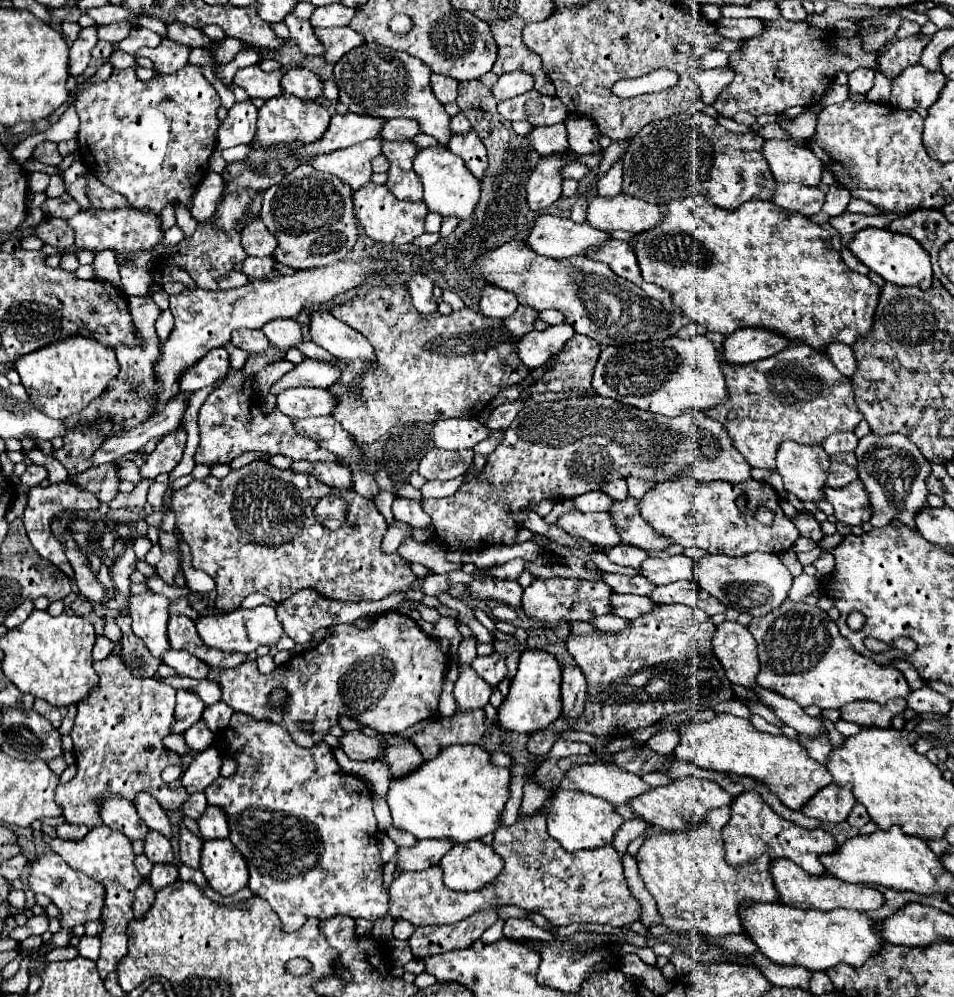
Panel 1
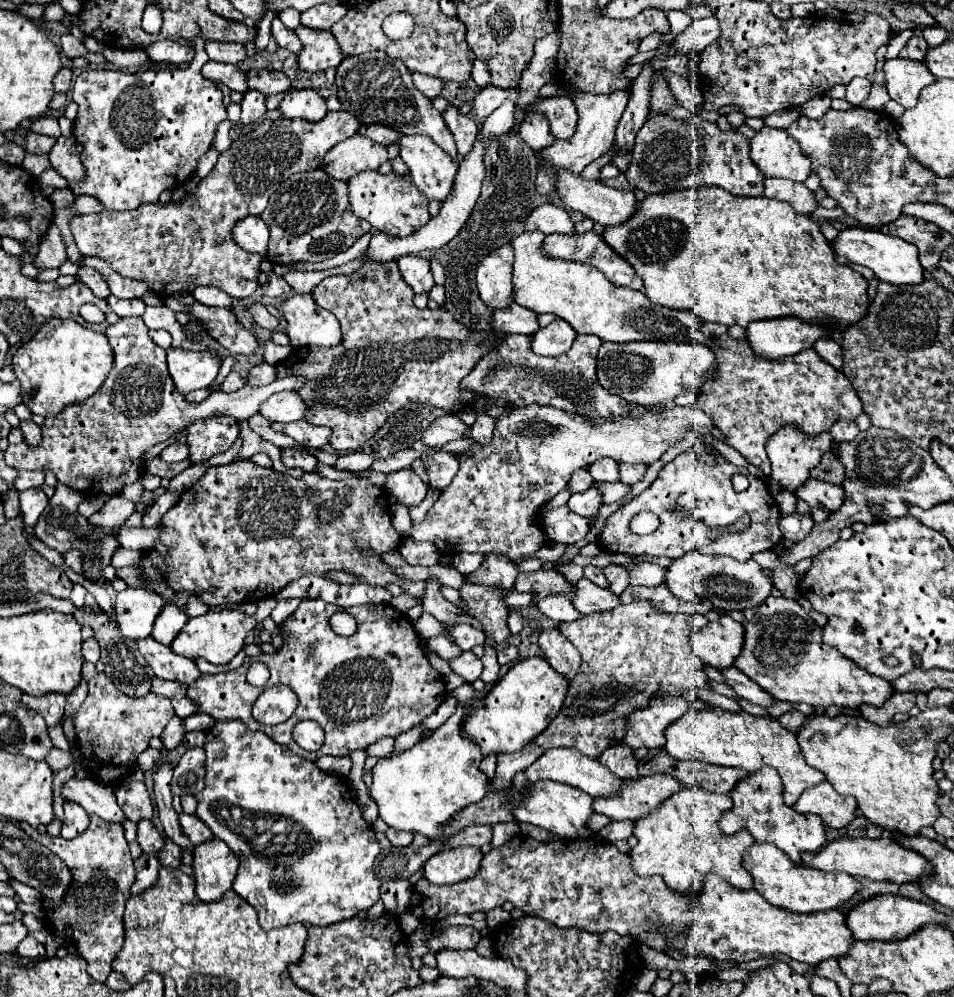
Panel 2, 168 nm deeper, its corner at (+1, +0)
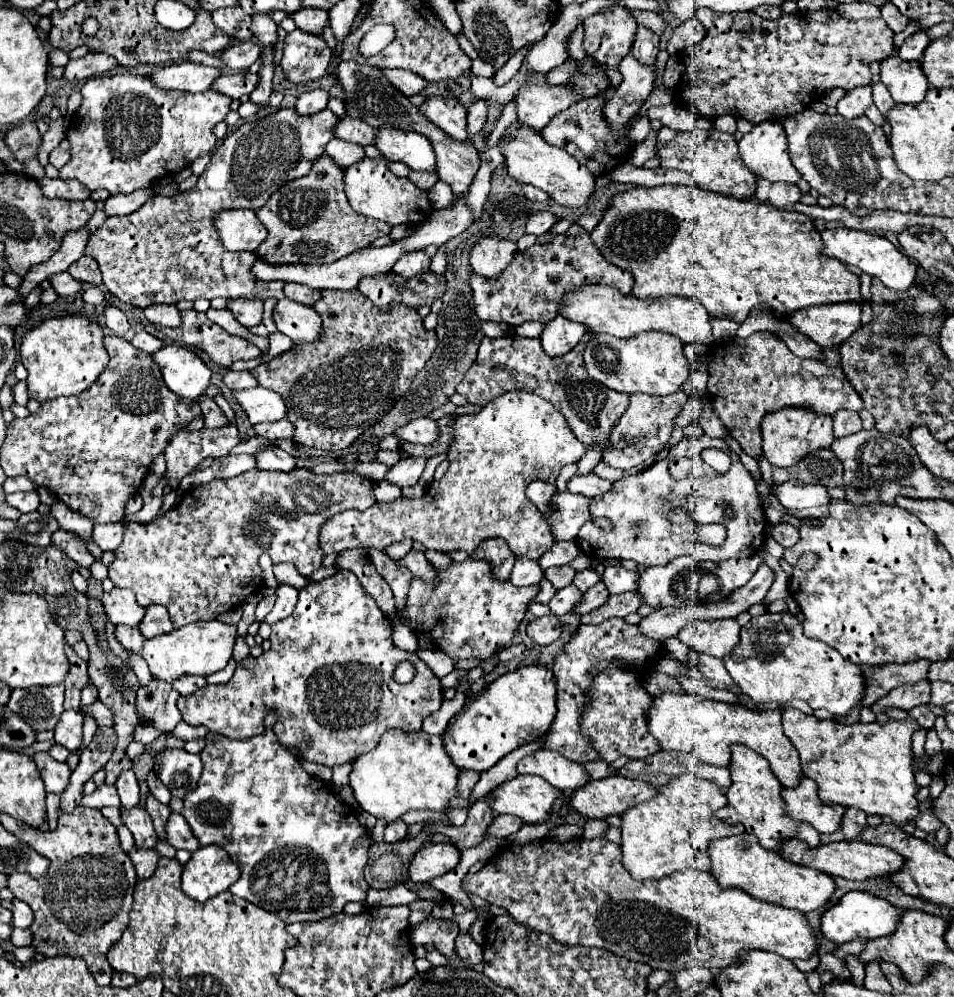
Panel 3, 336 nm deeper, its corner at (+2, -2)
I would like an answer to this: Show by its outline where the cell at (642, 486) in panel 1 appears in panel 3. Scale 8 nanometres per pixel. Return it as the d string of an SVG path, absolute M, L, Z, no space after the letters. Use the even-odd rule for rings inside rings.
M676 391L668 397L656 397L656 395L646 395L646 393L634 393L630 395L630 405L616 423L616 429L612 429L612 449L606 449L602 461L610 467L630 471L634 467L640 467L648 459L652 459L656 453L660 453L668 441L670 433L674 429L674 419L682 411L686 403L684 391Z

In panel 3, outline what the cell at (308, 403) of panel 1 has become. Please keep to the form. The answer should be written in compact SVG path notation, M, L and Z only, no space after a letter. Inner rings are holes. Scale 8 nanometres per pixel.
M254 387L254 389L236 389L232 393L252 425L264 421L278 421L286 417L284 401L276 391Z

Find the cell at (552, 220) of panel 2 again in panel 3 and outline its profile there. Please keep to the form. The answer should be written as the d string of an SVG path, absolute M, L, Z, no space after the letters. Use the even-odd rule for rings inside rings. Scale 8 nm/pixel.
M536 211L528 217L528 223L526 223L526 233L530 235L542 235L546 233L554 223L556 223L556 215L554 213L548 213L548 211Z

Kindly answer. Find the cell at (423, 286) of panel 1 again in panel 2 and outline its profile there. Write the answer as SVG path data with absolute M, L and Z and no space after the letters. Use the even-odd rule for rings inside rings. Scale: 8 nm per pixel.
M401 257L401 259L397 259L397 265L399 265L399 271L401 271L403 279L411 285L415 295L429 293L431 287L435 285L427 259L421 259L421 257Z

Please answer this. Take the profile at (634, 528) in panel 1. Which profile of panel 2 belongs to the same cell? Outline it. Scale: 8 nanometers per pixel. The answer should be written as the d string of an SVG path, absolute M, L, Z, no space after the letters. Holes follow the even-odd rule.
M595 483L595 487L601 489L605 503L607 499L611 499L611 503L617 503L631 493L631 487L625 487L625 483Z

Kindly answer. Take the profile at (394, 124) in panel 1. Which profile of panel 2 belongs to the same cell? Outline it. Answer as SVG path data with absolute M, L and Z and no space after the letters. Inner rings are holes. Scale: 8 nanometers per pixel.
M363 125L359 129L361 135L373 139L375 143L381 143L381 145L389 145L389 143L397 143L397 139L401 137L399 131L393 131L391 127L385 127L385 125Z

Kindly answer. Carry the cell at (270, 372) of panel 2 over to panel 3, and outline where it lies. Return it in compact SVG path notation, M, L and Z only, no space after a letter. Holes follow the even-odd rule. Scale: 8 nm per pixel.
M228 371L224 375L224 383L226 387L230 389L250 389L250 387L256 387L256 379L248 373L248 371L242 371L242 373L236 373L236 371Z

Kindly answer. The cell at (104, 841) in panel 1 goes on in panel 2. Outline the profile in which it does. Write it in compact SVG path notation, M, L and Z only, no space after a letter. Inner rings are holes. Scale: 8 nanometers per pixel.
M91 815L91 823L85 833L75 839L65 841L63 837L51 837L39 833L29 823L21 823L21 829L33 837L37 843L51 849L63 863L71 869L73 881L61 905L53 905L43 899L45 923L59 937L71 937L79 947L79 955L89 963L87 971L95 981L105 981L111 973L111 961L123 947L123 911L125 903L131 897L129 889L135 881L135 865L129 855L129 845L119 823L107 823L97 815Z

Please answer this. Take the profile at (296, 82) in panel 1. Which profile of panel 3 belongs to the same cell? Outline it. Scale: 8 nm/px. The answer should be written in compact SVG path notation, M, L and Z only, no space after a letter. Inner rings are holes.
M222 73L214 83L212 89L228 95L230 99L240 99L242 95L250 95L250 91L258 85L258 77L252 73Z

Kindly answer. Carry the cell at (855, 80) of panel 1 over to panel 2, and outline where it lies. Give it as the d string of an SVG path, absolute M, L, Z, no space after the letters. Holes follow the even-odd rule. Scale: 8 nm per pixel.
M857 77L853 79L849 85L847 85L847 95L845 99L853 105L859 105L863 103L871 93L871 81L869 79L863 79L863 77Z

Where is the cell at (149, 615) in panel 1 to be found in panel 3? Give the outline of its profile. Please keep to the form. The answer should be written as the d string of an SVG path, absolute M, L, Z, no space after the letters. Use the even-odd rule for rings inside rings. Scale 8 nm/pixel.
M114 587L112 591L104 593L102 605L106 609L108 619L114 625L130 625L138 627L138 623L144 617L144 607L138 605L134 593L130 589L118 589Z

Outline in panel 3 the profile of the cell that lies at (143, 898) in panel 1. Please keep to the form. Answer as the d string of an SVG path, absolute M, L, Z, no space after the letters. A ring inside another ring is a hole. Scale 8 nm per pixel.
M134 847L128 855L134 861L138 879L148 879L154 873L156 863L160 859L160 855L154 849L140 849L140 847Z

